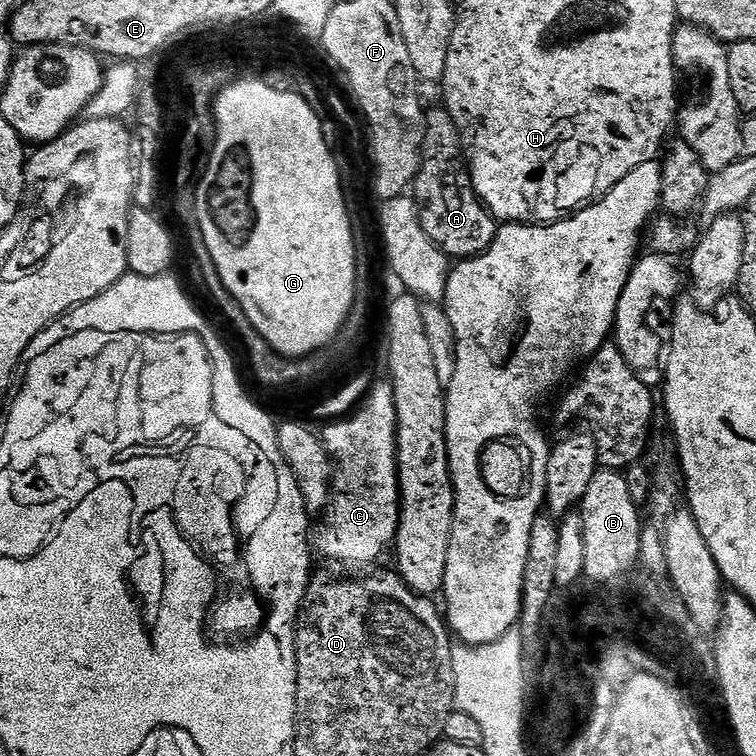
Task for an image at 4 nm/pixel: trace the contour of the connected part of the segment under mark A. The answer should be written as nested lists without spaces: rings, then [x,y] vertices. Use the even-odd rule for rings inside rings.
[[[429,107],[424,114],[424,146],[420,171],[414,181],[414,199],[420,211],[422,230],[426,230],[430,242],[441,248],[445,256],[457,261],[483,256],[498,231],[496,217],[485,208],[474,190],[464,155],[460,132],[447,108]]]

